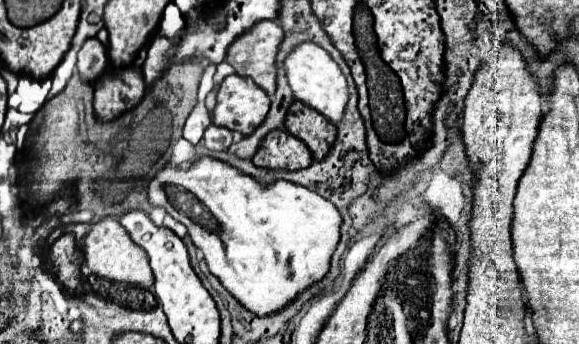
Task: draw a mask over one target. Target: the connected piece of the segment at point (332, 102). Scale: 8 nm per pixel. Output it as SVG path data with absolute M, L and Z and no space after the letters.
M303 42L301 46L297 46L285 60L285 70L287 70L287 78L289 78L289 86L295 94L295 98L303 104L307 104L309 108L317 110L319 114L323 114L329 122L339 124L345 112L345 106L349 102L349 88L347 88L347 80L341 72L341 68L335 64L335 60L317 44L313 42Z

